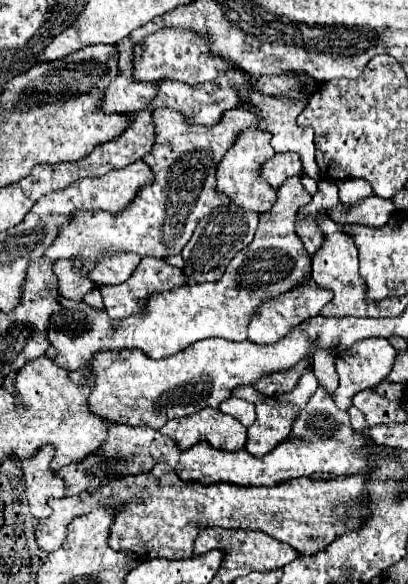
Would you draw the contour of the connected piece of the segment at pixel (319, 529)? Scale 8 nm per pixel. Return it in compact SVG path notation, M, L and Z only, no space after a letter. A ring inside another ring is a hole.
M154 465L146 473L138 475L126 475L118 477L110 483L104 483L96 493L88 495L74 495L74 497L62 497L62 499L50 499L48 505L52 507L52 515L46 521L40 521L36 527L36 543L42 551L52 553L58 549L66 537L66 525L78 517L86 515L92 509L104 507L114 509L114 525L110 525L110 537L108 545L114 551L132 551L140 559L154 559L154 557L166 557L172 561L180 561L192 555L194 541L198 533L206 527L226 527L226 529L250 529L250 531L262 531L282 543L288 543L302 555L314 555L326 545L330 545L336 537L356 531L364 525L364 521L370 517L368 511L368 493L366 493L366 479L368 475L346 475L346 477L330 477L326 481L312 481L312 479L292 479L274 487L240 487L232 483L214 483L214 485L200 485L200 483L186 483L182 481L168 465Z

